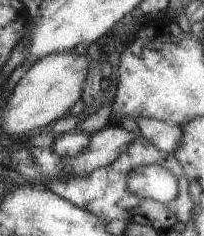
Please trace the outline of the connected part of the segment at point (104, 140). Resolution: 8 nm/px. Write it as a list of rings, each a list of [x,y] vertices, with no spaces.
[[[114,122],[107,123],[102,129],[91,134],[87,147],[76,156],[70,158],[62,158],[63,165],[67,170],[70,170],[75,176],[83,176],[86,172],[109,165],[114,162],[118,155],[137,138],[143,138],[141,135],[136,136],[134,133],[126,132],[120,125]]]

